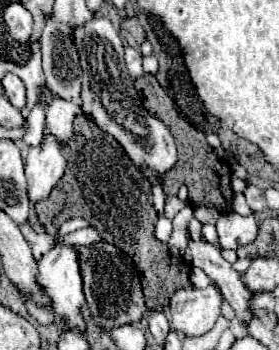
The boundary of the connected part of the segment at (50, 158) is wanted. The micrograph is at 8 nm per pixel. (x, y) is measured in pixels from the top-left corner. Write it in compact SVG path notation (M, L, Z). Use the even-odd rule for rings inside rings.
M43 137L39 147L33 147L25 157L27 193L31 203L45 201L65 173L65 157L53 137Z

